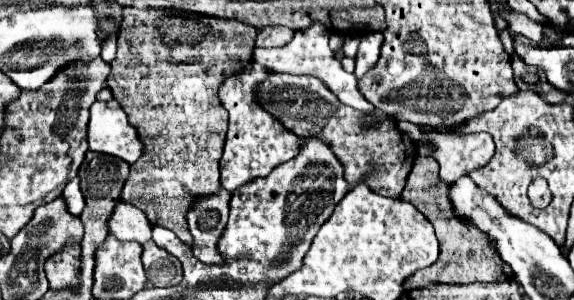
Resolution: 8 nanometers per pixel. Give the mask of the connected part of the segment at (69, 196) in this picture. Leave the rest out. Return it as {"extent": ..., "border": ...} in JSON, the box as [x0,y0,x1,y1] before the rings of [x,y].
{"extent":[62,179,84,215],"border":[[[72,179],[64,191],[62,191],[62,197],[64,197],[64,203],[66,203],[66,209],[72,213],[72,215],[80,215],[82,209],[84,209],[84,197],[82,197],[82,191],[80,191],[80,179]]]}

